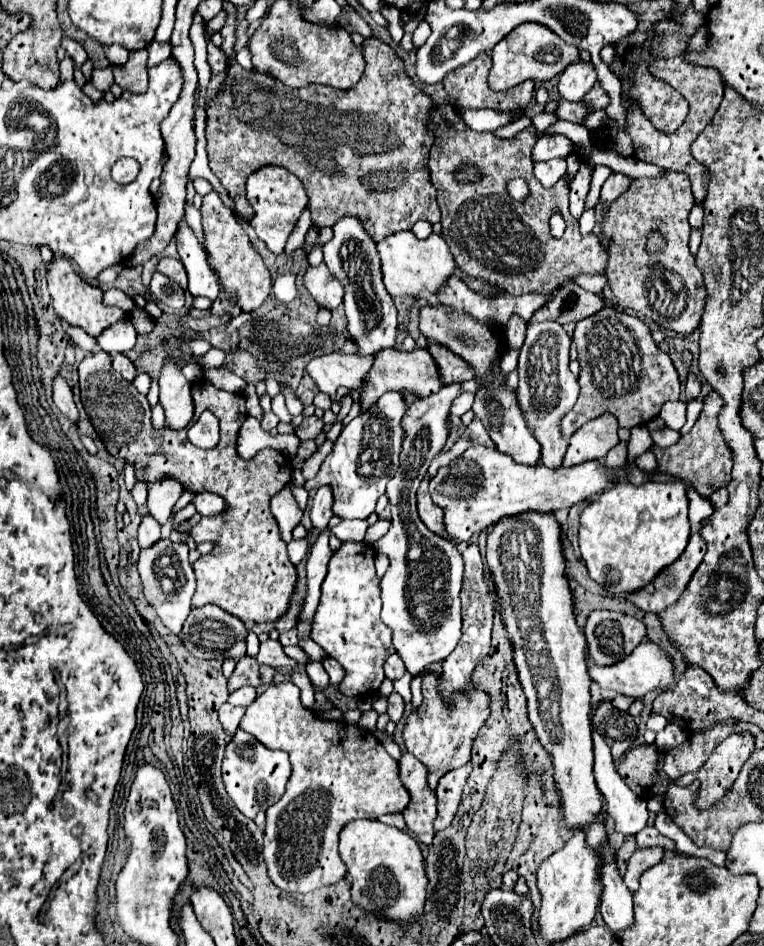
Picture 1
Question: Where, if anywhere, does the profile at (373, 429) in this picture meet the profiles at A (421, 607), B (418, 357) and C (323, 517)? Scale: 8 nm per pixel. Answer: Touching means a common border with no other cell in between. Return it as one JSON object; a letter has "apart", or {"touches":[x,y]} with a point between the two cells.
{"A":{"touches":[401,448]},"B":{"touches":[382,395]},"C":{"touches":[333,495]}}

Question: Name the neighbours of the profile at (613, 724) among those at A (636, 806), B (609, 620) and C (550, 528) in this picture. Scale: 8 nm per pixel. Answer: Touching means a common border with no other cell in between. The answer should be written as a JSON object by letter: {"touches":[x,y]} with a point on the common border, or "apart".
{"A":{"touches":[606,744]},"B":"apart","C":{"touches":[591,719]}}

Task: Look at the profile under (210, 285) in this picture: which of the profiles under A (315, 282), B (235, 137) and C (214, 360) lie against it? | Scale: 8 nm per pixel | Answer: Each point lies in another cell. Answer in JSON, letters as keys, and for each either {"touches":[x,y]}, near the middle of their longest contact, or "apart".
{"A":"apart","B":"apart","C":"apart"}

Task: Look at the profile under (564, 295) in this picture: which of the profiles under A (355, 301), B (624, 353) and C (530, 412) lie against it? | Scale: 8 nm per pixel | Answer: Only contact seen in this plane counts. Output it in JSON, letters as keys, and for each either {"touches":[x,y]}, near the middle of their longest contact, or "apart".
{"A":"apart","B":{"touches":[591,315]},"C":{"touches":[545,321]}}

